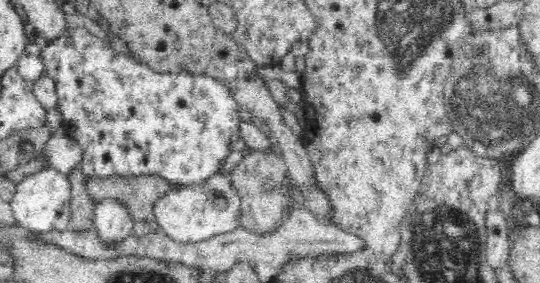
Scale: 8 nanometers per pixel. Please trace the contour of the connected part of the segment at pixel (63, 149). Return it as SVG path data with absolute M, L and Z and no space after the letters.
M61 126L51 132L52 136L42 149L44 165L46 168L68 174L74 166L80 166L81 149Z

